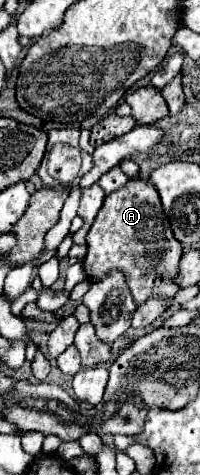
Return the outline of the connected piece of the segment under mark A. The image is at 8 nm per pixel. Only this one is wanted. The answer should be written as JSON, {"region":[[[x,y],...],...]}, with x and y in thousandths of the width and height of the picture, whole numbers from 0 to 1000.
{"region":[[[700,373],[650,377],[630,394],[600,394],[590,402],[530,411],[520,432],[500,436],[430,495],[430,512],[440,537],[420,545],[420,566],[440,587],[510,587],[540,566],[630,571],[680,642],[710,642],[770,617],[860,625],[900,608],[860,596],[860,587],[890,575],[910,516],[860,495],[780,394]]]}

